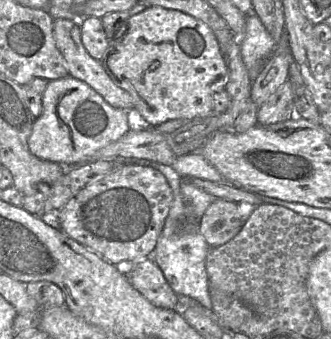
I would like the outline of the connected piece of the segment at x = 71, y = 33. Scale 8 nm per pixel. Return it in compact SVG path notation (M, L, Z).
M55 19L53 21L53 37L57 49L66 62L68 75L88 84L112 107L124 110L134 108L130 94L118 87L105 72L101 62L92 58L86 51L81 41L79 22L69 19Z

